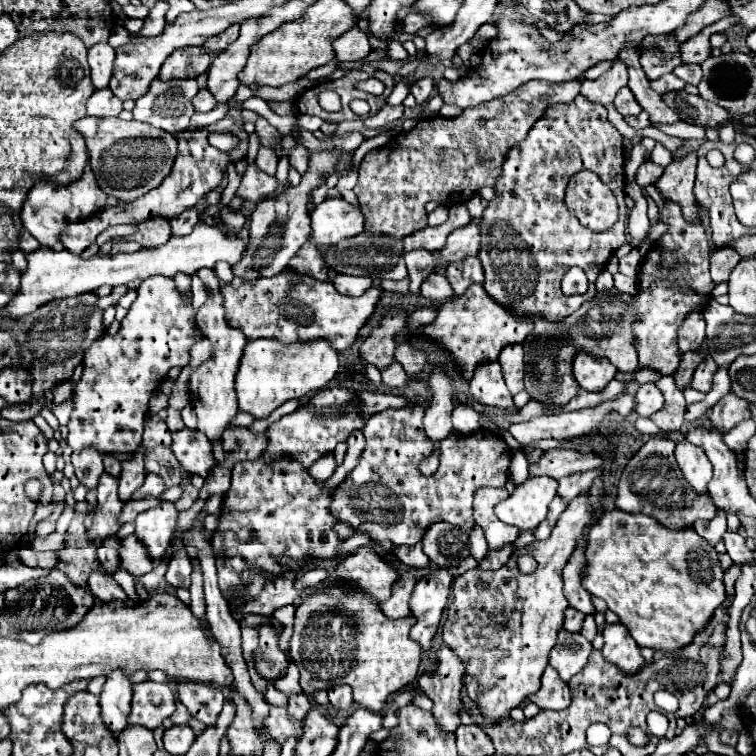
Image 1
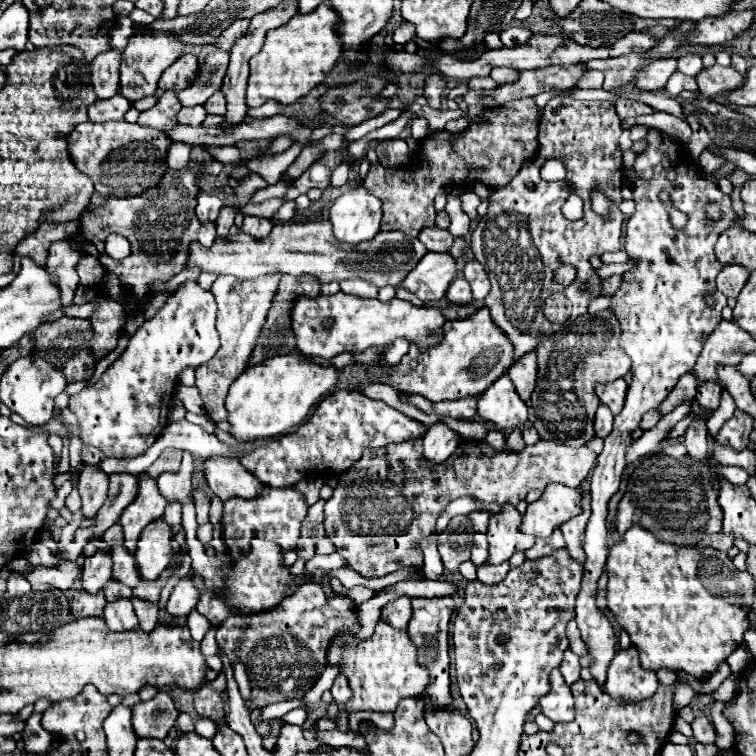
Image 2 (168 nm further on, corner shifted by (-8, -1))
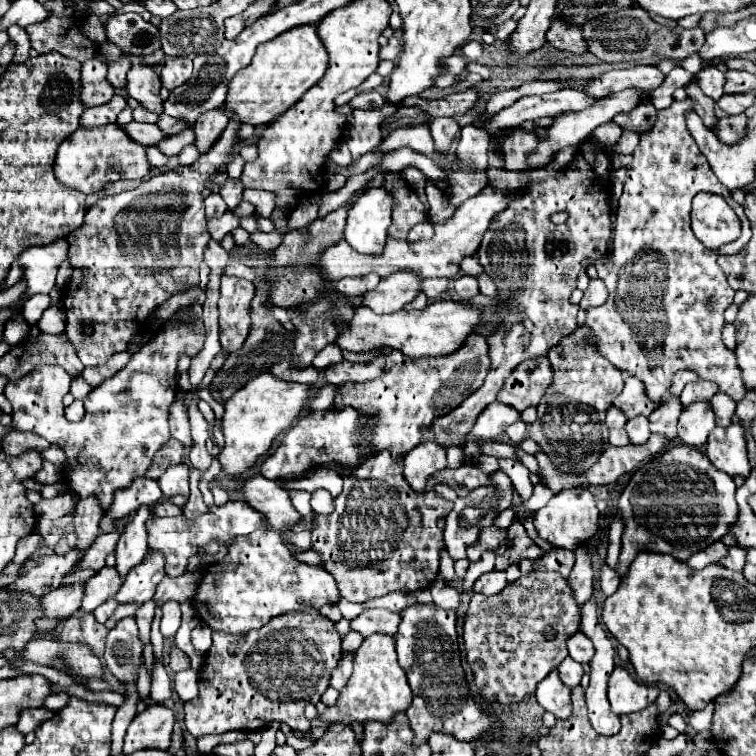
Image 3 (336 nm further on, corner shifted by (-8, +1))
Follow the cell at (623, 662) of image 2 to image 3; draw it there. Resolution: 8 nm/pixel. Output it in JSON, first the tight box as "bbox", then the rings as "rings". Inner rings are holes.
{"bbox":[609,667,659,715],"rings":[[[615,667],[609,679],[609,703],[615,715],[637,713],[655,703],[659,697],[657,685],[639,685],[627,667]]]}

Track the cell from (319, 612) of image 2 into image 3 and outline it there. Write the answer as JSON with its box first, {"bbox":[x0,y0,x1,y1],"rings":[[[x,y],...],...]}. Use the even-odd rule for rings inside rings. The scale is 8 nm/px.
{"bbox":[185,611,341,737],"rings":[[[309,611],[309,613],[289,613],[289,617],[275,617],[273,621],[269,621],[267,625],[263,625],[261,629],[255,629],[253,633],[247,633],[245,637],[233,637],[233,635],[225,635],[225,633],[213,633],[213,645],[211,649],[205,653],[205,663],[199,669],[199,695],[185,703],[185,727],[193,737],[201,737],[201,735],[221,735],[227,731],[261,731],[265,729],[267,723],[271,721],[279,721],[279,723],[287,723],[291,729],[299,731],[299,733],[307,733],[309,731],[309,721],[303,715],[303,709],[307,703],[317,703],[323,695],[323,691],[329,687],[329,679],[333,669],[337,667],[337,661],[341,659],[341,645],[339,645],[339,635],[333,629],[333,621],[321,617],[317,611]]]}

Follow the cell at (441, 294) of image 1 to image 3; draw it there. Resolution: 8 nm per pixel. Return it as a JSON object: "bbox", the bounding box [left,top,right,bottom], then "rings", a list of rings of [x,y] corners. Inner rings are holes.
{"bbox":[455,275,479,301],"rings":[[[467,275],[455,279],[455,291],[457,291],[457,295],[459,295],[461,301],[469,301],[469,299],[473,299],[475,295],[479,295],[477,279],[467,277]]]}

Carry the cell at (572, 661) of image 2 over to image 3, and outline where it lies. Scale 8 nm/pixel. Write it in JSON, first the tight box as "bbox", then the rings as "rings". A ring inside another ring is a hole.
{"bbox":[557,657,583,687],"rings":[[[565,657],[563,663],[557,667],[557,671],[559,671],[561,681],[563,681],[567,687],[577,687],[577,685],[581,683],[583,667],[581,667],[581,663],[573,661],[571,657]]]}

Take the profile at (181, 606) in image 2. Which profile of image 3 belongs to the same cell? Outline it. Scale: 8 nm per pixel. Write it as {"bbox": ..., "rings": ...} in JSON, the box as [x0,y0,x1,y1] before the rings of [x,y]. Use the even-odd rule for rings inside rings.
{"bbox":[161,601,181,639],"rings":[[[169,601],[169,605],[163,605],[163,613],[161,613],[163,639],[173,639],[179,629],[179,623],[181,623],[181,609],[179,605],[173,605],[173,601]]]}

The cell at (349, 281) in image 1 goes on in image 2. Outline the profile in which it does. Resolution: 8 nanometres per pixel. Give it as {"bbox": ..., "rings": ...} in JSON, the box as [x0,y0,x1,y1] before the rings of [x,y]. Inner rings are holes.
{"bbox":[339,279,377,297],"rings":[[[349,279],[349,281],[341,281],[339,285],[341,285],[341,291],[349,295],[377,297],[377,287],[373,287],[371,283],[365,283],[363,279]]]}

